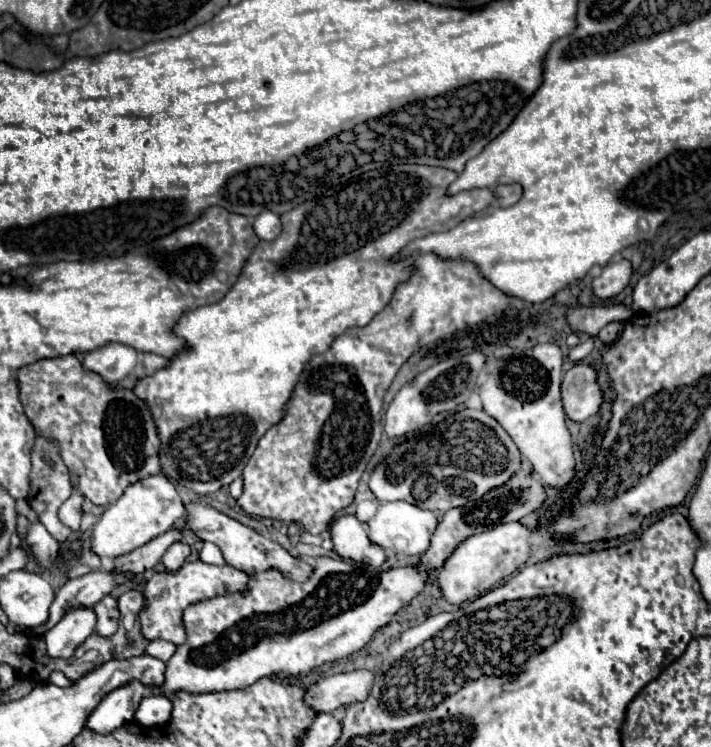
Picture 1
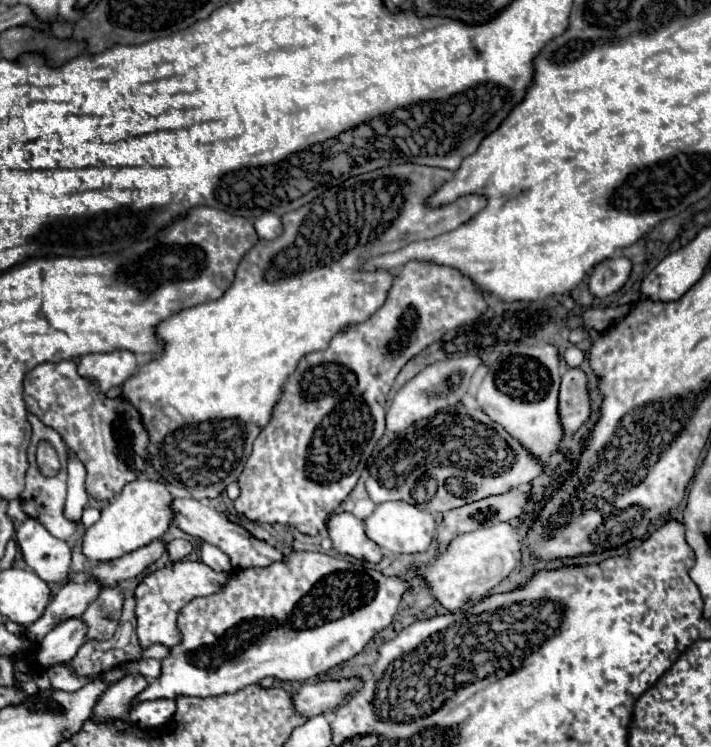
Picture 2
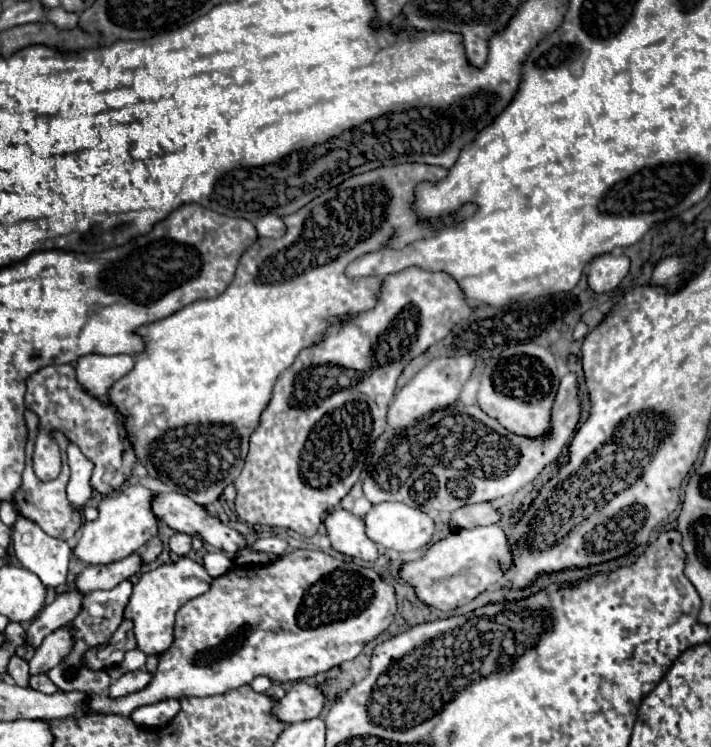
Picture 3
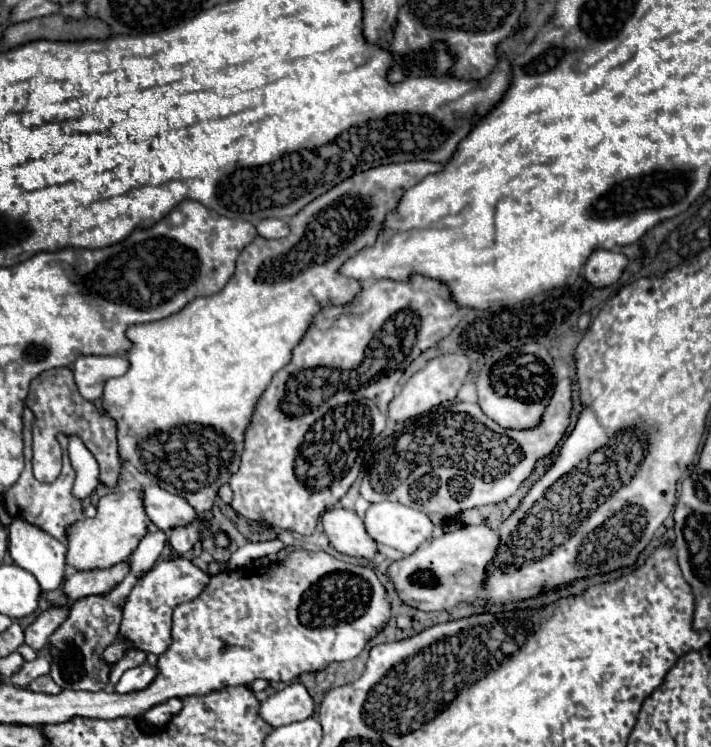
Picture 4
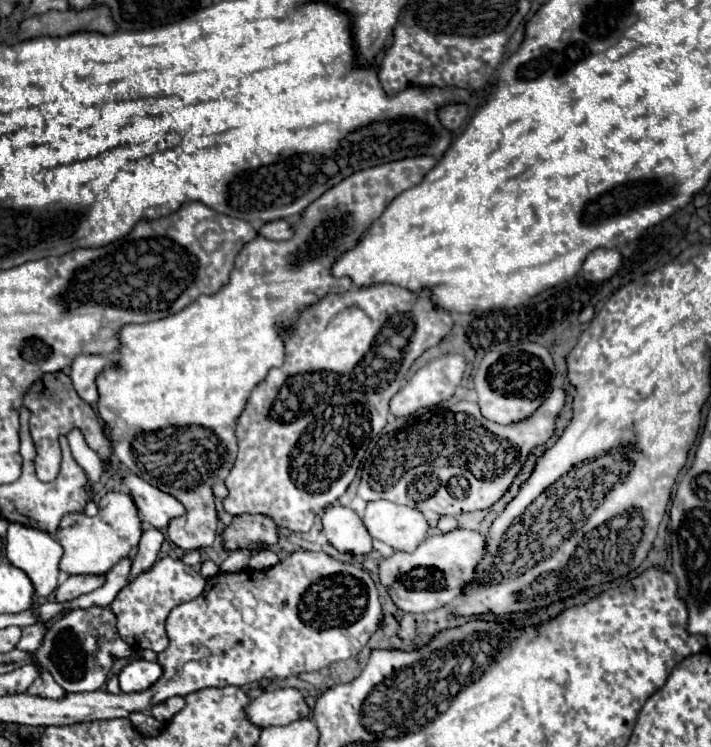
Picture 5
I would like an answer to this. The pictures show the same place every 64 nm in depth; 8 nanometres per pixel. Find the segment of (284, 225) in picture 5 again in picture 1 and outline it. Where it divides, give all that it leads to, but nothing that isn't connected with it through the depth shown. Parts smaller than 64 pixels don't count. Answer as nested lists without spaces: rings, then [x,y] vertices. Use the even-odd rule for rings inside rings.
[[[270,210],[260,212],[254,220],[254,232],[262,240],[274,240],[280,234],[280,218]]]

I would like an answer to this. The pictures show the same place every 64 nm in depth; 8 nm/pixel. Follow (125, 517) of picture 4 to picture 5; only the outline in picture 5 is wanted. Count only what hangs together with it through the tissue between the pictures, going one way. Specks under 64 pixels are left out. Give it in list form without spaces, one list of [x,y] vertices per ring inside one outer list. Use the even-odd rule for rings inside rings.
[[[108,492],[98,502],[96,516],[88,518],[86,514],[74,514],[66,516],[60,522],[60,532],[56,534],[56,540],[64,548],[60,570],[68,574],[106,574],[122,558],[126,558],[132,548],[138,546],[140,536],[142,536],[142,520],[132,494]]]

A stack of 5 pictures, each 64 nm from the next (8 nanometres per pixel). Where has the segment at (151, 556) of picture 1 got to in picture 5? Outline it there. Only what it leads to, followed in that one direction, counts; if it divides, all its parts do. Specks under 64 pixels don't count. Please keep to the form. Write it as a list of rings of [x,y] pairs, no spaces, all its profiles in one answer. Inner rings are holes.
[[[88,574],[88,576],[68,576],[58,588],[56,588],[56,598],[58,602],[70,602],[76,600],[82,594],[94,592],[100,586],[104,586],[106,576],[104,574]]]

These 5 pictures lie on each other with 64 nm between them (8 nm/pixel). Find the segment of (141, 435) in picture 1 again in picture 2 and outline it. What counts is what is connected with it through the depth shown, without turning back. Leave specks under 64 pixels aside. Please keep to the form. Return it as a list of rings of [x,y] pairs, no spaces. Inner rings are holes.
[[[44,362],[28,370],[24,376],[24,402],[30,414],[36,414],[44,426],[54,428],[62,436],[68,456],[76,456],[86,466],[84,486],[94,500],[110,502],[150,466],[150,436],[140,410],[122,396],[108,398],[102,394],[94,380],[78,374],[76,362]]]

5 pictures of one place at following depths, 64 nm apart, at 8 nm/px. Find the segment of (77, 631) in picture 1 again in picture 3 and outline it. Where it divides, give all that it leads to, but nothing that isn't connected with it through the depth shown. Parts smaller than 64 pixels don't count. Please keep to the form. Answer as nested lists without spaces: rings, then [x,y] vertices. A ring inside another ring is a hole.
[[[62,626],[56,632],[48,634],[40,648],[36,648],[34,658],[30,660],[30,674],[48,672],[60,664],[72,650],[76,642],[76,630],[72,626]]]

